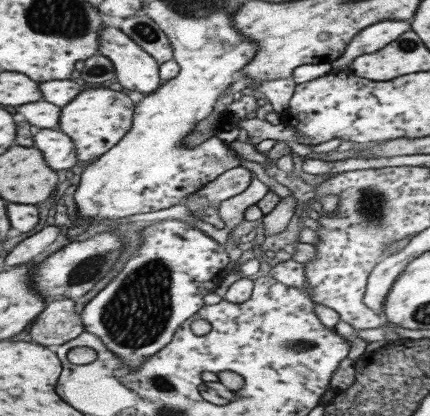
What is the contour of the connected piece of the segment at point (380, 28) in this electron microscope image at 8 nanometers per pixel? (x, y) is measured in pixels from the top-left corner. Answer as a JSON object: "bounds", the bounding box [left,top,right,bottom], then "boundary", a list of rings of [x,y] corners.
{"bounds":[329,20,410,71],"boundary":[[[379,20],[369,24],[351,38],[345,45],[345,51],[329,65],[333,71],[346,70],[355,58],[378,52],[407,30],[410,30],[410,24],[405,20]]]}

